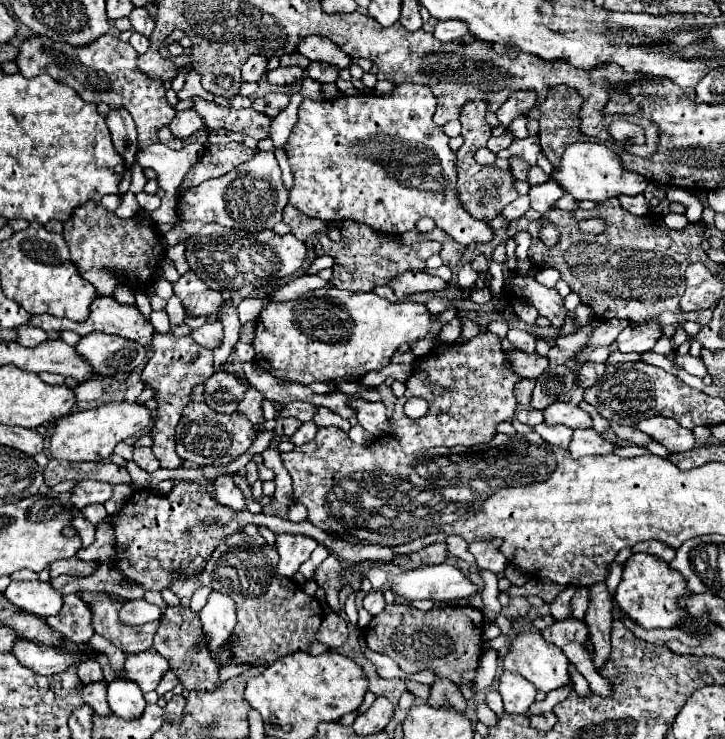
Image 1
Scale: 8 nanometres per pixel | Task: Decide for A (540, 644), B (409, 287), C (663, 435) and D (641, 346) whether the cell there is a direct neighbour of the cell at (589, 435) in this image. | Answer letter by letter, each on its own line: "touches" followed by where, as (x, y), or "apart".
A: apart
B: apart
C: apart
D: apart

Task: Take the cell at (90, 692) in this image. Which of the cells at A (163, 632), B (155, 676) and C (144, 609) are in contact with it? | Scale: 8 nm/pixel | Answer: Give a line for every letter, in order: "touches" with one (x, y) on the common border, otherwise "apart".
A: apart
B: apart
C: apart

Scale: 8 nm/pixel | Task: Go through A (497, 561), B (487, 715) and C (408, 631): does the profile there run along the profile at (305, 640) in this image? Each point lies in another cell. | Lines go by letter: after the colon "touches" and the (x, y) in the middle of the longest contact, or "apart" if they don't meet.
A: apart
B: apart
C: apart

